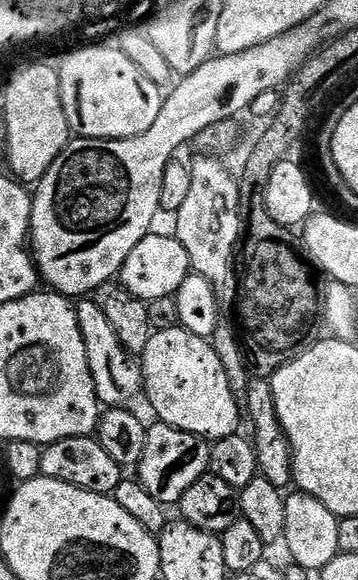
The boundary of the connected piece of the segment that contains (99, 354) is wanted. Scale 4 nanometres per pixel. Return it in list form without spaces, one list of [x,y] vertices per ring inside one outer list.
[[[84,297],[75,304],[78,329],[82,335],[82,341],[86,343],[86,357],[96,395],[101,404],[108,409],[124,409],[129,406],[135,395],[142,391],[142,380],[137,360],[129,352],[124,350],[120,339],[114,333],[110,321],[106,321],[106,315],[91,298]]]

